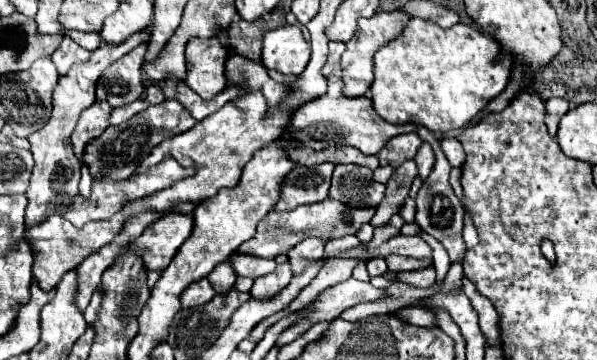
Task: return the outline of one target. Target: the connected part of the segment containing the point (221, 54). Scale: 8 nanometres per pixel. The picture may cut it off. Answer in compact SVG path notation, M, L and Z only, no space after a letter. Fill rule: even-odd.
M193 38L187 44L187 78L185 84L195 90L203 100L215 98L229 84L225 76L227 46L217 40Z

